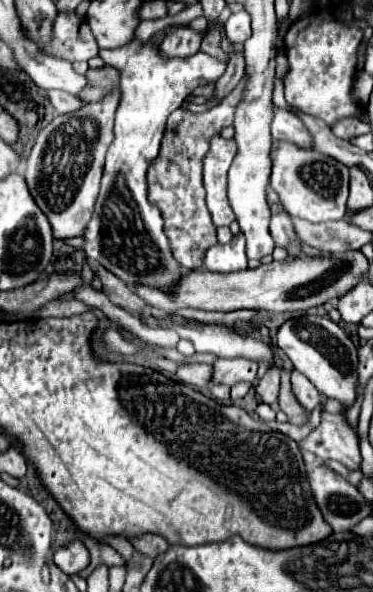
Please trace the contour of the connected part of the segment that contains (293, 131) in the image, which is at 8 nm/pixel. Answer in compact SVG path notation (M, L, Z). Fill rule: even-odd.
M278 105L272 107L274 111L274 119L272 119L272 139L284 139L284 141L292 141L298 147L310 149L310 135L306 131L306 127L300 123L300 119L290 113L288 109L282 109Z

